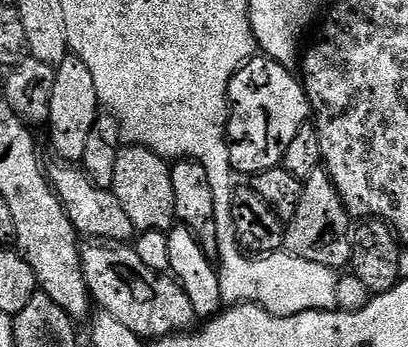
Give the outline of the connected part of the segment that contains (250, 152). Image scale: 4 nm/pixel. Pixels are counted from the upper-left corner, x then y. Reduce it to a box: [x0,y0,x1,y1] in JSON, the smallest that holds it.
[228,57,310,177]

